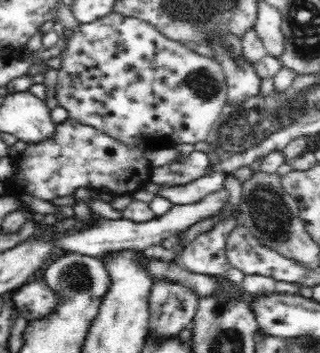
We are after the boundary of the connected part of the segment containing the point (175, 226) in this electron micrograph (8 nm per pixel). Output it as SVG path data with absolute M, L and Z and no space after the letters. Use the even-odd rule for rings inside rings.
M222 188L218 192L205 196L194 204L174 204L164 216L155 217L148 222L137 223L128 219L104 219L89 229L80 229L63 234L57 240L56 246L60 251L81 252L82 254L99 258L104 252L110 252L110 250L126 250L126 248L131 248L132 250L149 251L149 247L160 245L164 240L176 236L180 230L188 230L192 224L196 224L196 222L200 222L200 220L216 214L222 208L222 204L227 202L228 198L229 193L225 188Z

